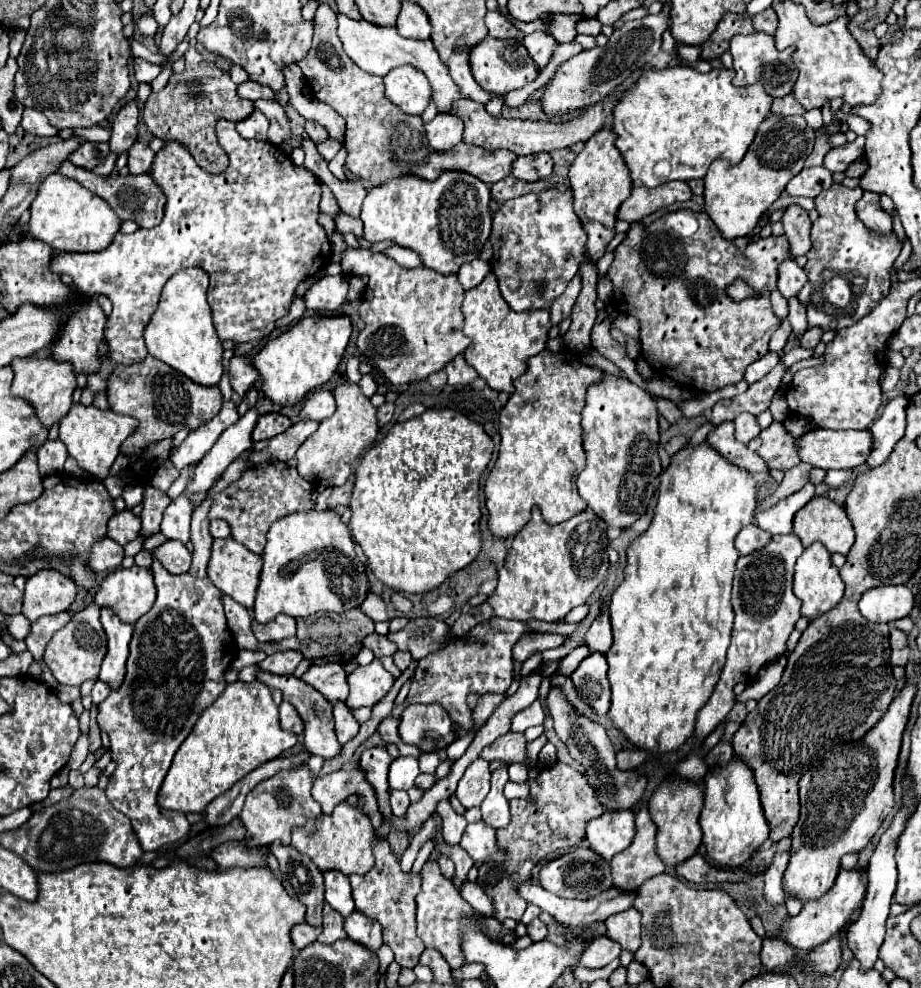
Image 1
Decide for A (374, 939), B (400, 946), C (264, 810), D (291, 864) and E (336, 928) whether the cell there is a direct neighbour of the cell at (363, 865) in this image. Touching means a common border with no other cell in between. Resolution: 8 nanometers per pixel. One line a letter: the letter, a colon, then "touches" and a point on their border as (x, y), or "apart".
A: apart
B: touches (374, 862)
C: touches (301, 825)
D: touches (307, 855)
E: apart

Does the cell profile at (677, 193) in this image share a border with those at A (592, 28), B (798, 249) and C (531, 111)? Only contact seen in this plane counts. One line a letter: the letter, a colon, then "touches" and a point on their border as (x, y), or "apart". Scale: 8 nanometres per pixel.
A: apart
B: apart
C: apart

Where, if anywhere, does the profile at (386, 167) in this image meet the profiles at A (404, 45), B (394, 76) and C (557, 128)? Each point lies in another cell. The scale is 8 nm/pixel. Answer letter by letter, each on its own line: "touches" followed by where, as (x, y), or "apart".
A: touches (348, 55)
B: touches (396, 103)
C: touches (489, 150)

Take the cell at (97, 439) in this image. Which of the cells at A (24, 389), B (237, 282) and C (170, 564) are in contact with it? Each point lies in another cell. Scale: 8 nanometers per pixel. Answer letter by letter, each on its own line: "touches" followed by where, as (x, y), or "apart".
A: touches (67, 414)
B: touches (85, 404)
C: apart

